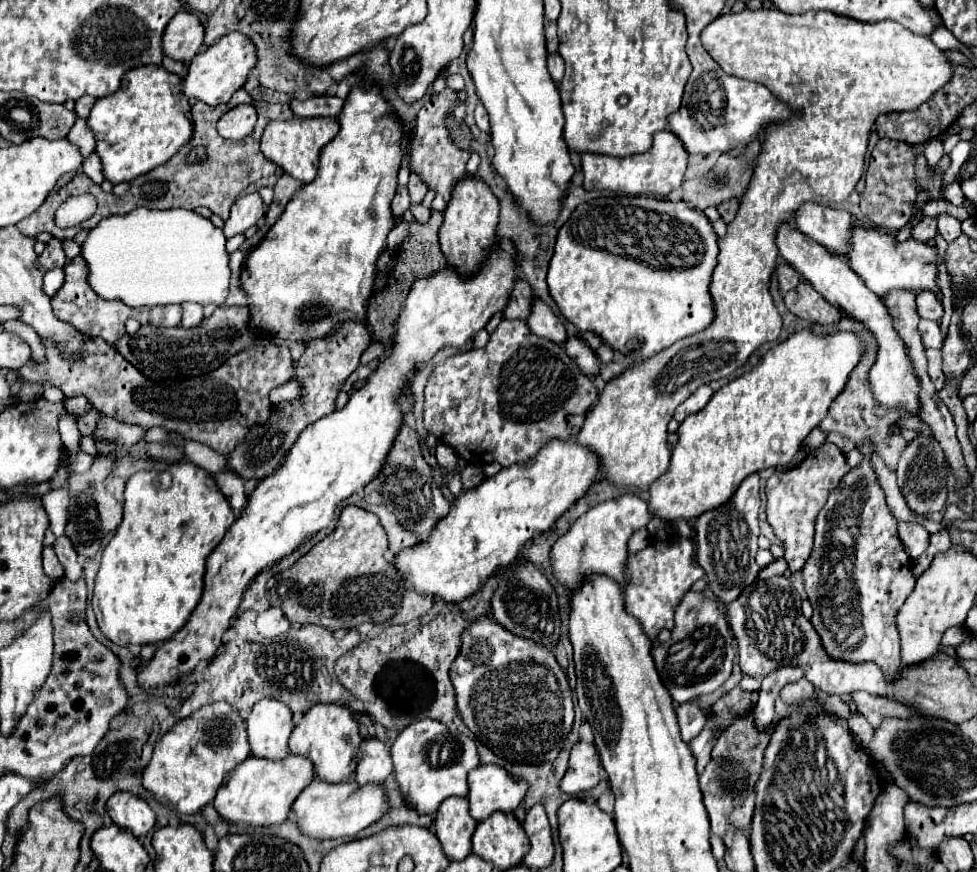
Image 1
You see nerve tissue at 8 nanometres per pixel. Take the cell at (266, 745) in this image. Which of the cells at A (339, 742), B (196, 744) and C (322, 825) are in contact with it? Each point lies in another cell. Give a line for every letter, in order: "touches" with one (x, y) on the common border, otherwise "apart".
A: touches (288, 740)
B: touches (248, 738)
C: apart

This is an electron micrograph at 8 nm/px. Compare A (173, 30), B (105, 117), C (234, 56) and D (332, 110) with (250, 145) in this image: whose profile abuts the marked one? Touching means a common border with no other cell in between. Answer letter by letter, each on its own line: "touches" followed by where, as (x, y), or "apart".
A: apart
B: touches (174, 154)
C: touches (221, 103)
D: touches (291, 109)

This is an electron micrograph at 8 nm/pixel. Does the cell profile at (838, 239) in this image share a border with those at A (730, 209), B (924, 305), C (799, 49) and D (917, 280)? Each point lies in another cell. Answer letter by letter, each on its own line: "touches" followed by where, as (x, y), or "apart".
A: apart
B: apart
C: touches (812, 201)
D: touches (848, 240)

